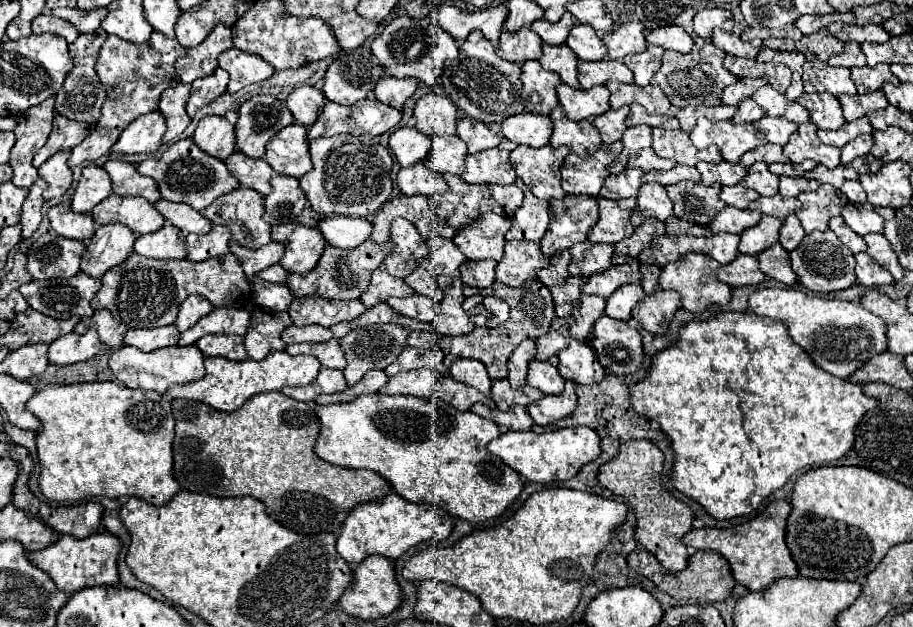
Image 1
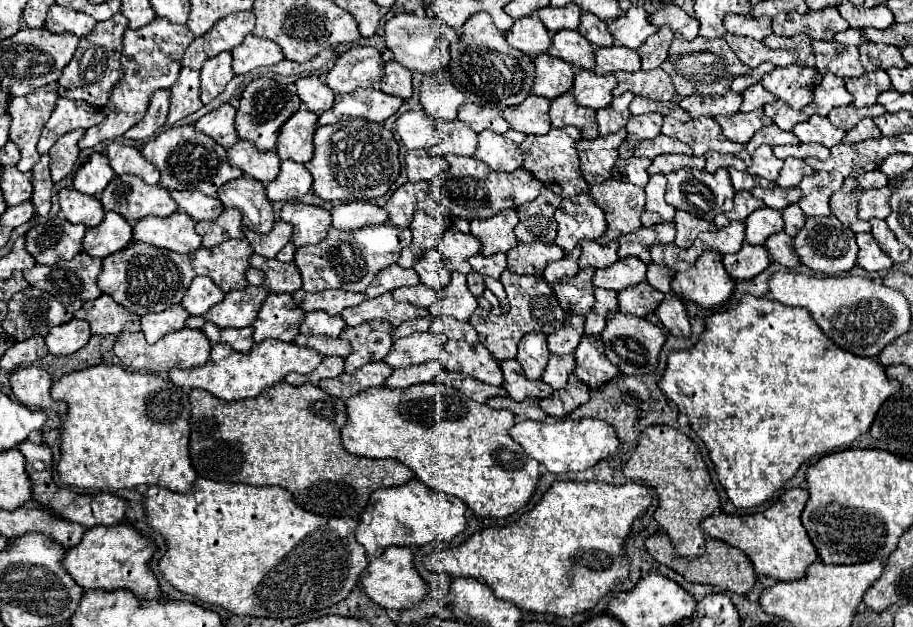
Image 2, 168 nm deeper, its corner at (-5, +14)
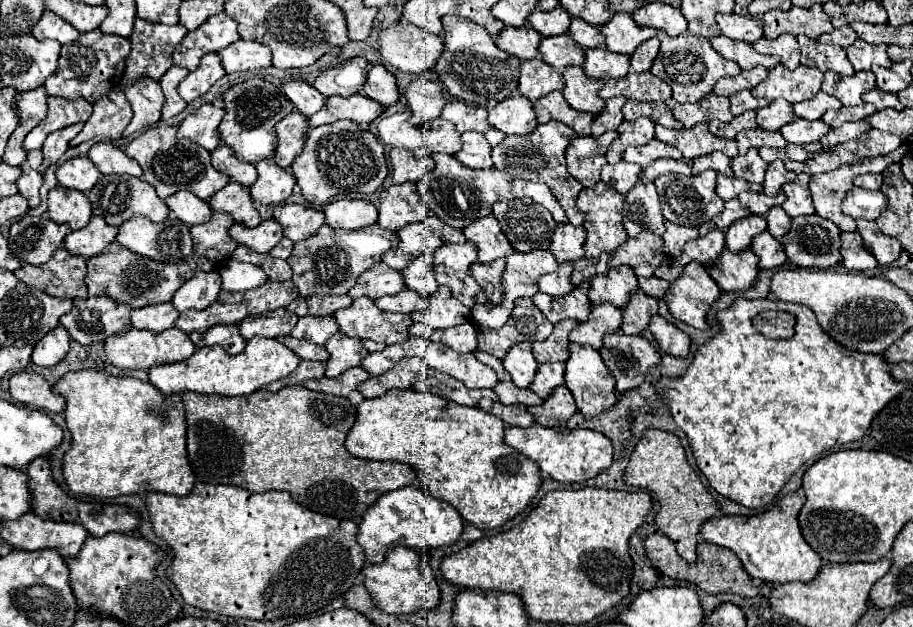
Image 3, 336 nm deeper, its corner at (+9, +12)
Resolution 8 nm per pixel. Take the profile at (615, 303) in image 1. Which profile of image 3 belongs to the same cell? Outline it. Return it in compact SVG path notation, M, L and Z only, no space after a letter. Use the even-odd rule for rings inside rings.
M642 290L630 296L628 306L622 308L622 326L620 330L628 336L638 336L648 328L652 316L658 314L658 300L644 294Z

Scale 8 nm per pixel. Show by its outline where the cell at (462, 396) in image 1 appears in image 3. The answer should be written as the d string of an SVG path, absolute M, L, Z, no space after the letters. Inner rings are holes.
M430 372L430 376L422 382L416 382L414 388L418 392L436 394L436 396L442 396L446 400L452 400L464 406L478 406L480 398L490 398L490 400L498 398L494 390L470 390L464 386L464 382L450 378L442 372Z

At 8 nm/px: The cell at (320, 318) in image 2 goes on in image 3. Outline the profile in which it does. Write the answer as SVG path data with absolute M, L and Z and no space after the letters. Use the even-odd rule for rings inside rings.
M302 316L292 330L292 336L298 340L308 340L312 344L324 346L324 342L336 334L340 328L332 316Z

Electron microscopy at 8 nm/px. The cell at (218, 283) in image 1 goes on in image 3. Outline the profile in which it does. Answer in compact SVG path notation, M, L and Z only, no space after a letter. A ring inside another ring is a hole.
M110 244L102 254L88 258L88 274L86 274L86 286L90 296L110 296L118 304L128 304L130 308L142 308L150 304L160 304L172 300L174 292L192 278L196 270L210 272L214 270L214 264L208 262L208 258L200 258L196 254L188 256L180 264L160 264L150 258L138 256L130 252L128 248L120 244Z

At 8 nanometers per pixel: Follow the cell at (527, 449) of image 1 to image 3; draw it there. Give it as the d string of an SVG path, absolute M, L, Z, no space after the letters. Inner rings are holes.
M534 424L530 428L514 428L508 426L504 432L504 442L524 454L526 458L534 460L542 472L546 472L550 478L558 482L586 482L594 476L598 476L602 470L606 470L612 464L612 444L610 440L594 430L576 430L568 432L562 428L544 428L540 424Z

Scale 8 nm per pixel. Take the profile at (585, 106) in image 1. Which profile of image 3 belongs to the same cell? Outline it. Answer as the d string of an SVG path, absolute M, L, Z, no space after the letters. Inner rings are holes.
M566 68L564 76L564 100L578 112L598 114L604 108L604 100L598 92L604 88L602 80L592 80L584 74L582 68Z

